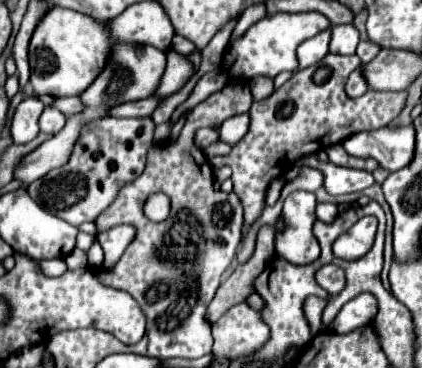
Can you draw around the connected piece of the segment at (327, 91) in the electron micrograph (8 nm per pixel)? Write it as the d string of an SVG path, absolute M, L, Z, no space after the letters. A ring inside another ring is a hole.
M327 54L319 66L293 72L293 76L275 90L269 98L253 102L249 110L249 130L233 146L227 156L219 158L219 164L227 164L233 170L233 190L241 198L245 208L245 232L249 224L265 208L267 186L283 176L301 156L317 154L327 146L339 144L355 132L377 130L387 126L399 116L405 104L405 92L373 92L367 90L359 98L345 98L345 78L359 66L359 58Z

